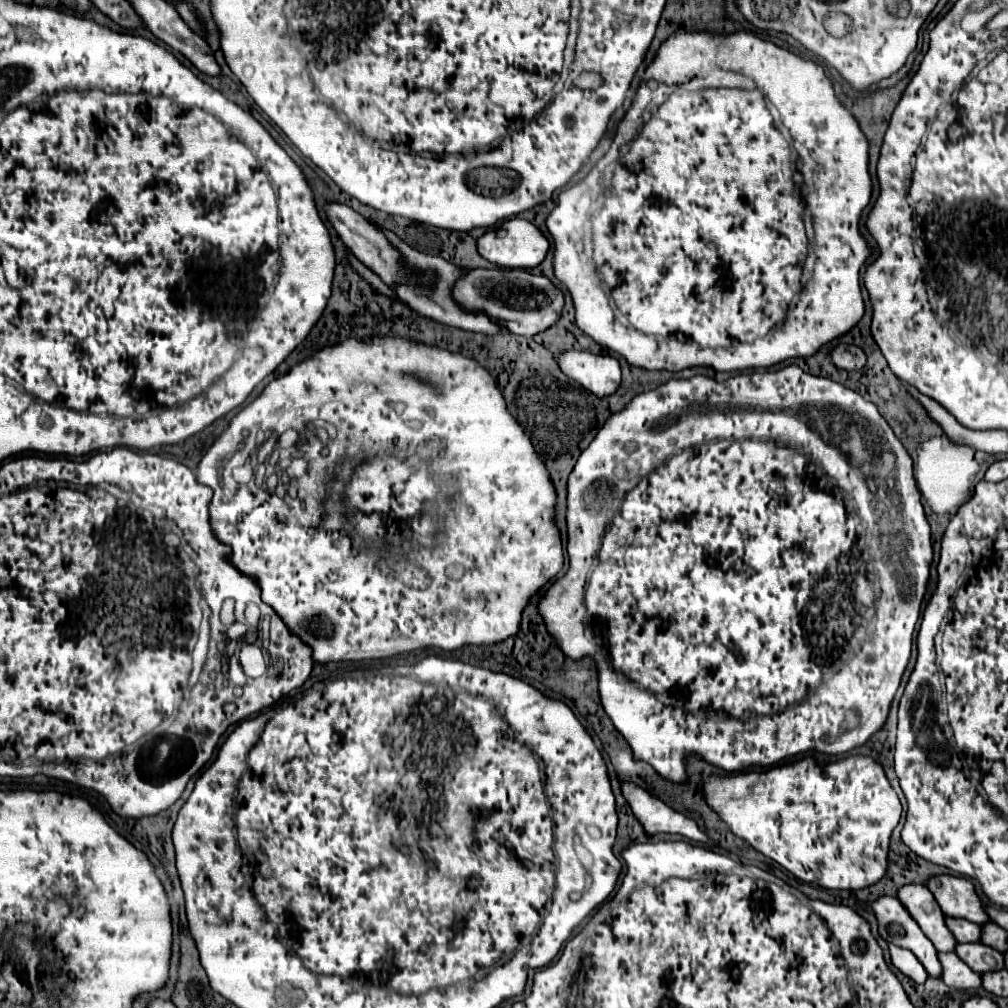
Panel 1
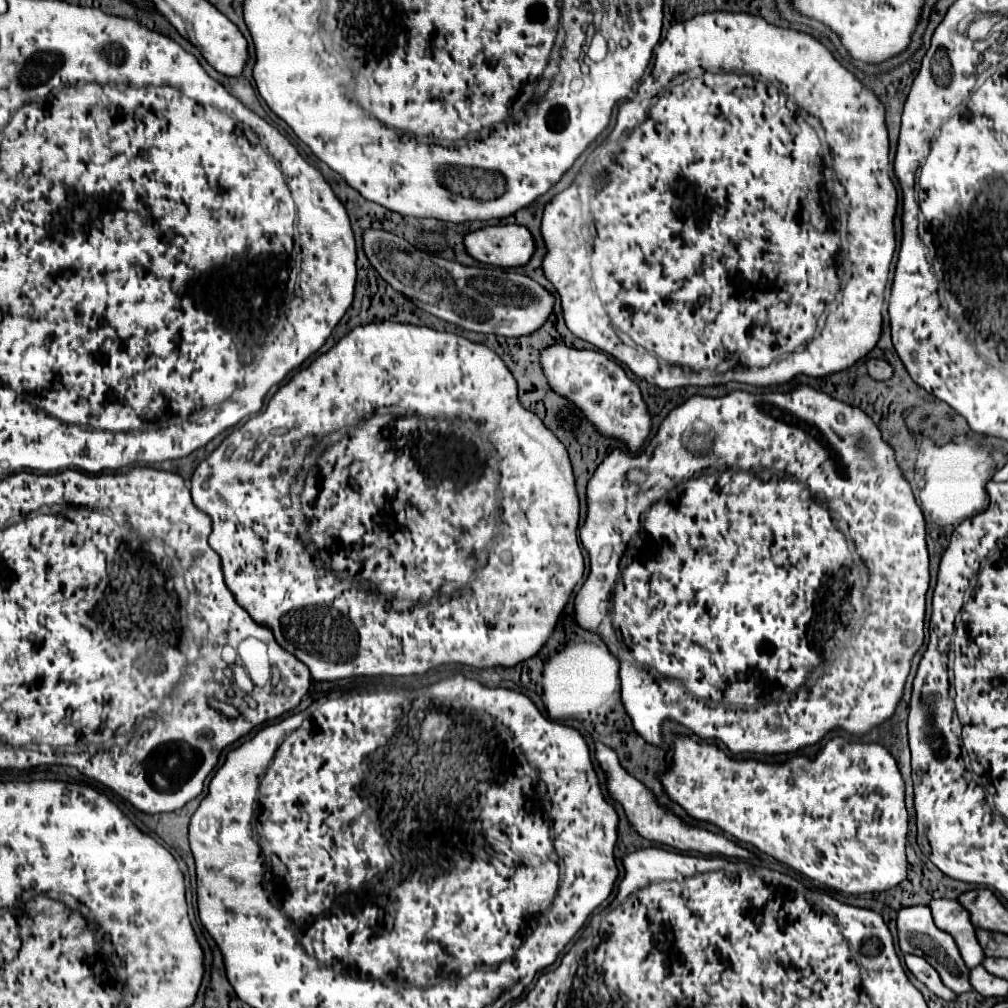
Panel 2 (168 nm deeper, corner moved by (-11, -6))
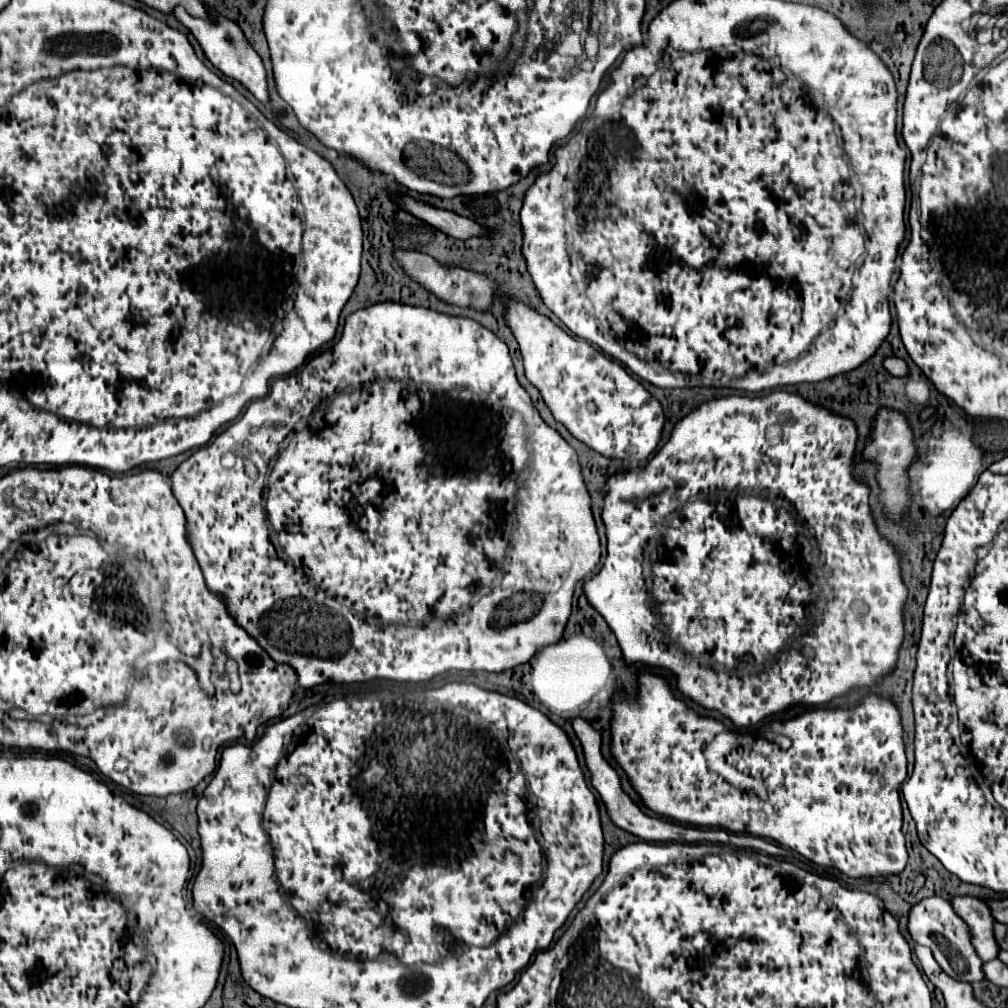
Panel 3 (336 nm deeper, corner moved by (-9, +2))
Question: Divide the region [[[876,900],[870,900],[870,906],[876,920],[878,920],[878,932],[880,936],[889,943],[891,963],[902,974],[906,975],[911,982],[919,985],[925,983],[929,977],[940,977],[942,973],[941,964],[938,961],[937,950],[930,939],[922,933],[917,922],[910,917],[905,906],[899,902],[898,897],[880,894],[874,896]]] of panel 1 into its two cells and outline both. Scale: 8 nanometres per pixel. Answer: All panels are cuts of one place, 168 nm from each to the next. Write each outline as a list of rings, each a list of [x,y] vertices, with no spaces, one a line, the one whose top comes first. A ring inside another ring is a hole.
[[[880,894],[874,898],[876,900],[870,900],[869,904],[878,920],[880,936],[889,944],[911,950],[929,977],[940,977],[942,968],[937,956],[939,952],[930,943],[930,939],[922,933],[917,922],[910,917],[898,897]]]
[[[889,944],[891,963],[902,974],[906,975],[911,982],[919,985],[929,978],[920,960],[907,948],[899,948],[895,944]]]

